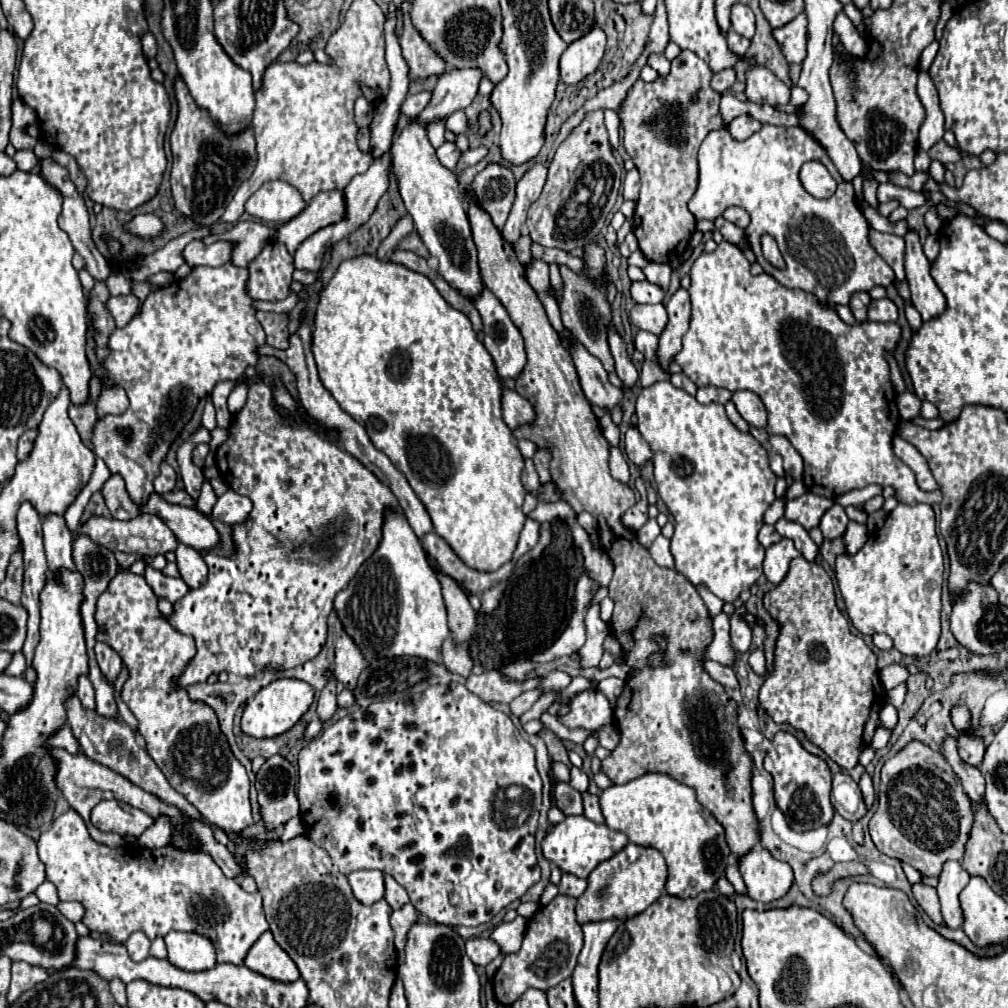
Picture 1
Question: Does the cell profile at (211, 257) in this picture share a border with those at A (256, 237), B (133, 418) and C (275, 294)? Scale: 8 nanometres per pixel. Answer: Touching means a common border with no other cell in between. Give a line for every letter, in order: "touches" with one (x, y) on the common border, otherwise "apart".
A: touches (221, 239)
B: touches (211, 266)
C: apart

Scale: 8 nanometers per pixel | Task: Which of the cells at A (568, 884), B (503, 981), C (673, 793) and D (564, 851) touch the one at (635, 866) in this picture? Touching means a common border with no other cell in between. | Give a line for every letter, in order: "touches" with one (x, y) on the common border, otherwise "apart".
A: touches (584, 889)
B: touches (575, 913)
C: touches (661, 855)
D: touches (605, 860)

